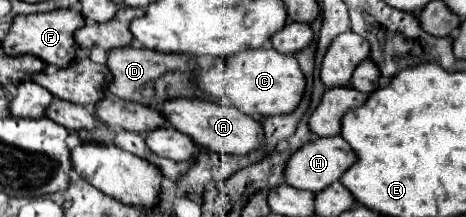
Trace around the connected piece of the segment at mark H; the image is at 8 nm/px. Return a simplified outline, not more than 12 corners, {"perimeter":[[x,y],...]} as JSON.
{"perimeter":[[340,135],[290,157],[286,183],[320,193],[358,157]]}

